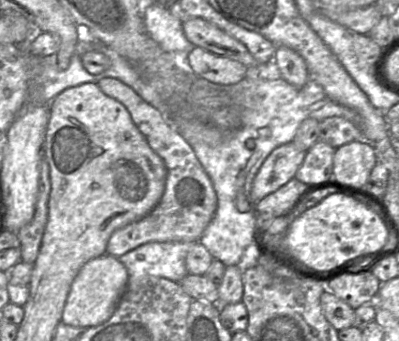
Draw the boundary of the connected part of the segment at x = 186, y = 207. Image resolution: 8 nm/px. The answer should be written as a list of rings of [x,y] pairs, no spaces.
[[[103,78],[97,85],[102,92],[119,101],[146,138],[149,146],[165,163],[167,178],[159,203],[142,219],[116,230],[110,237],[106,253],[117,258],[149,242],[199,242],[217,210],[217,195],[194,150],[183,136],[166,122],[163,115],[131,87],[115,78]]]

